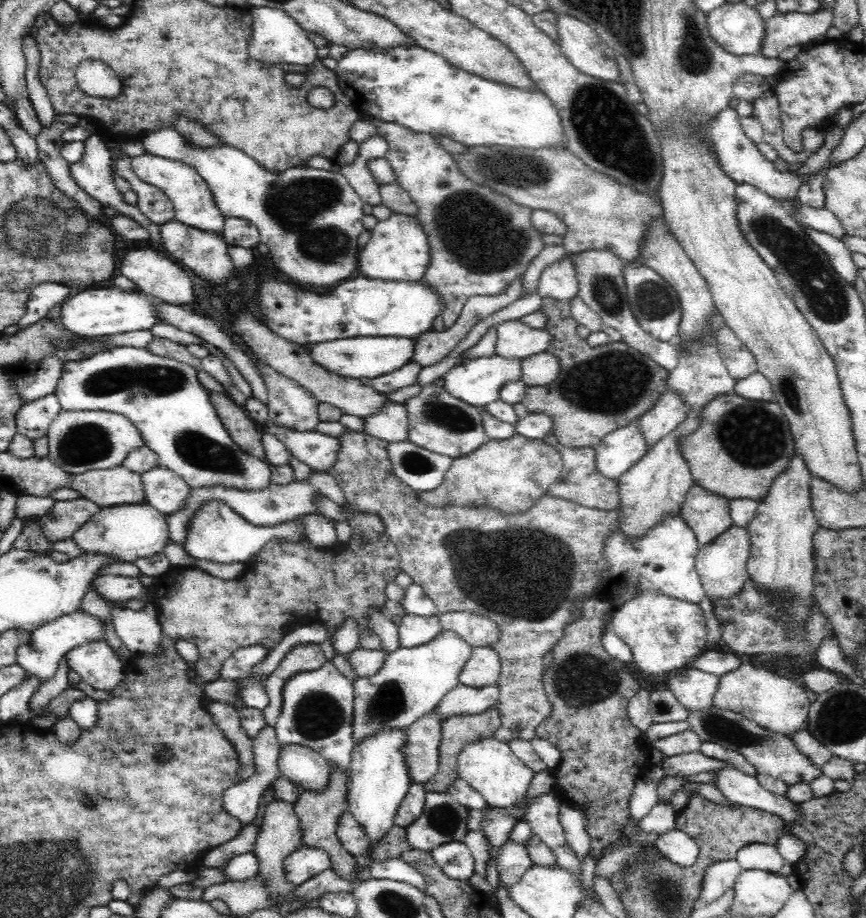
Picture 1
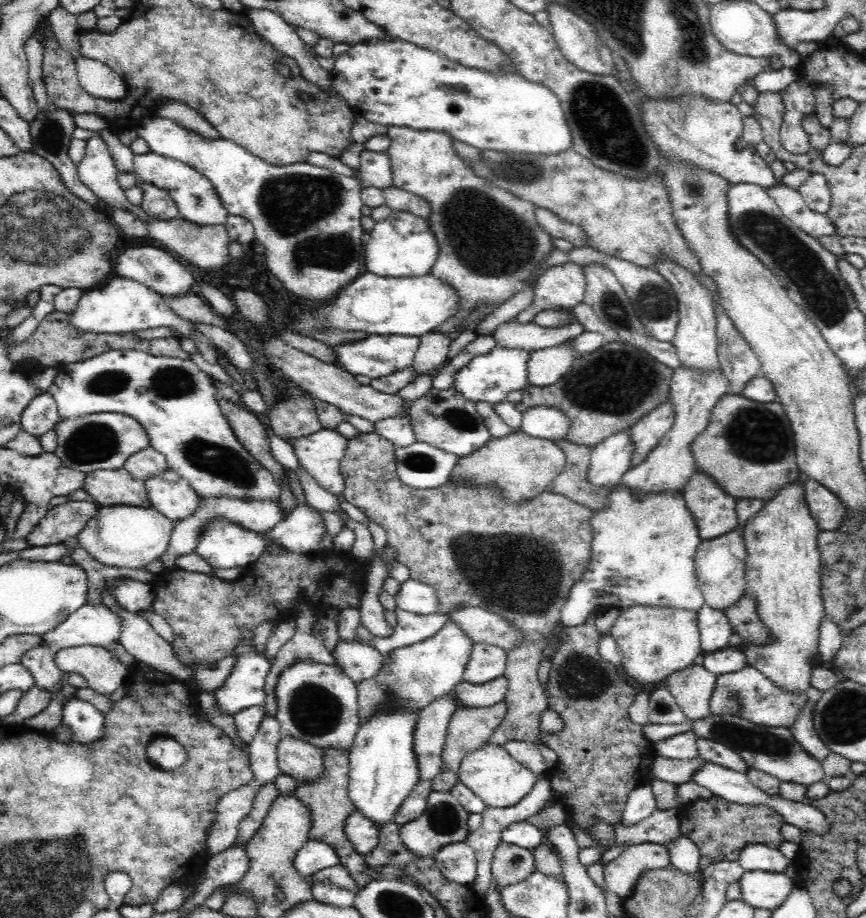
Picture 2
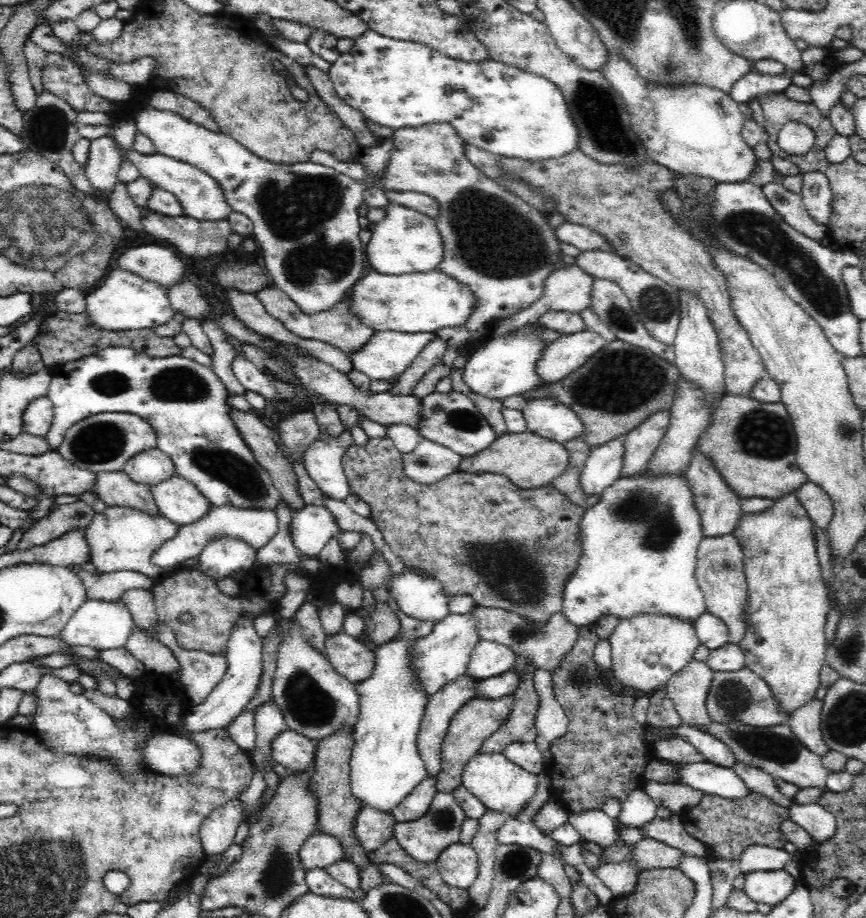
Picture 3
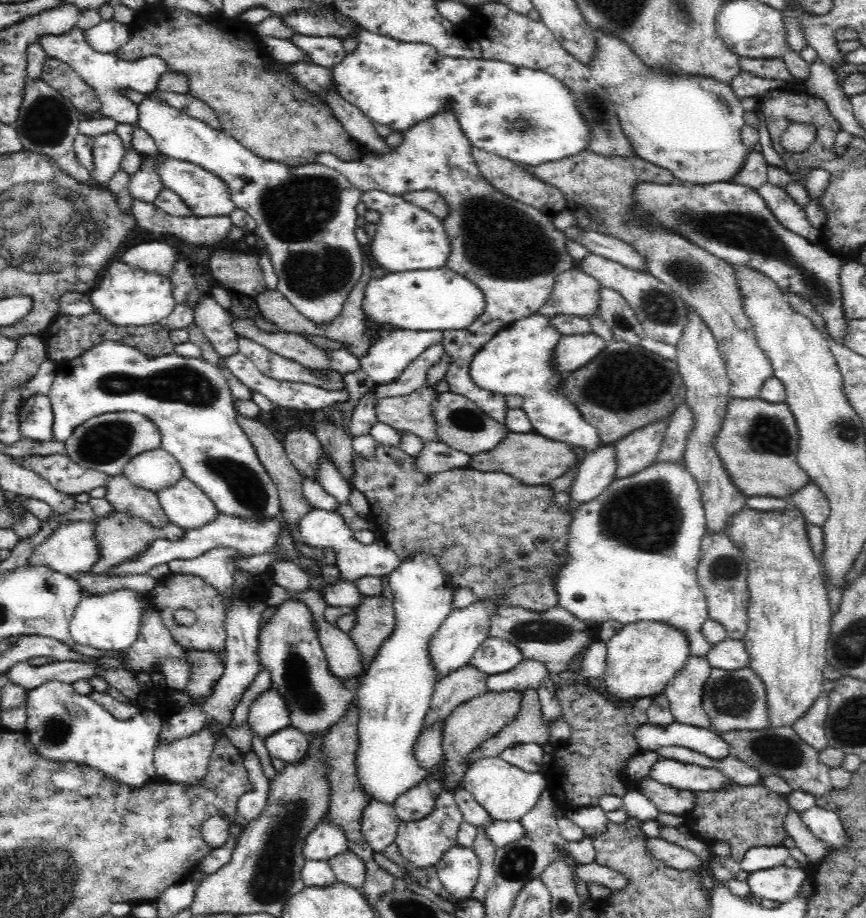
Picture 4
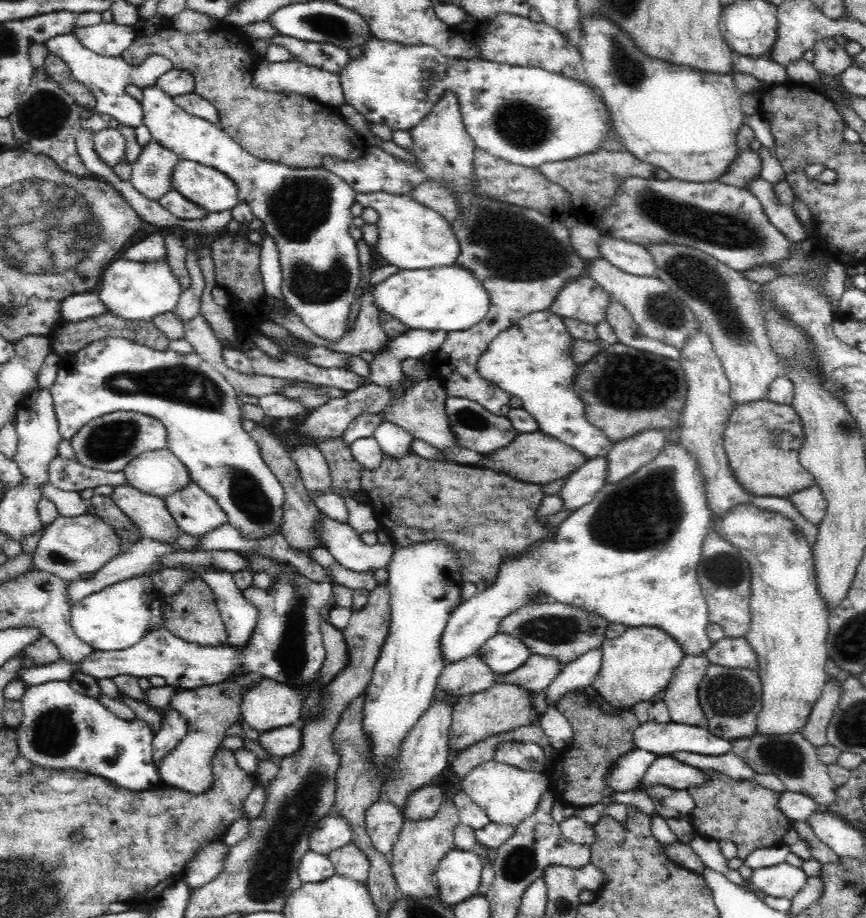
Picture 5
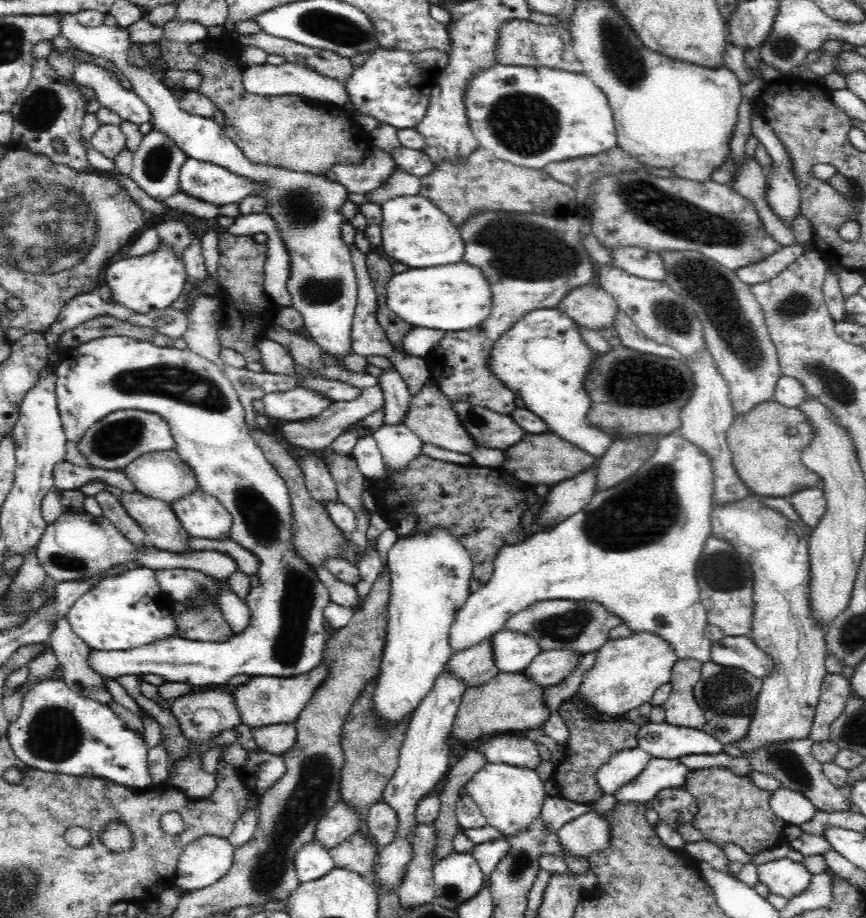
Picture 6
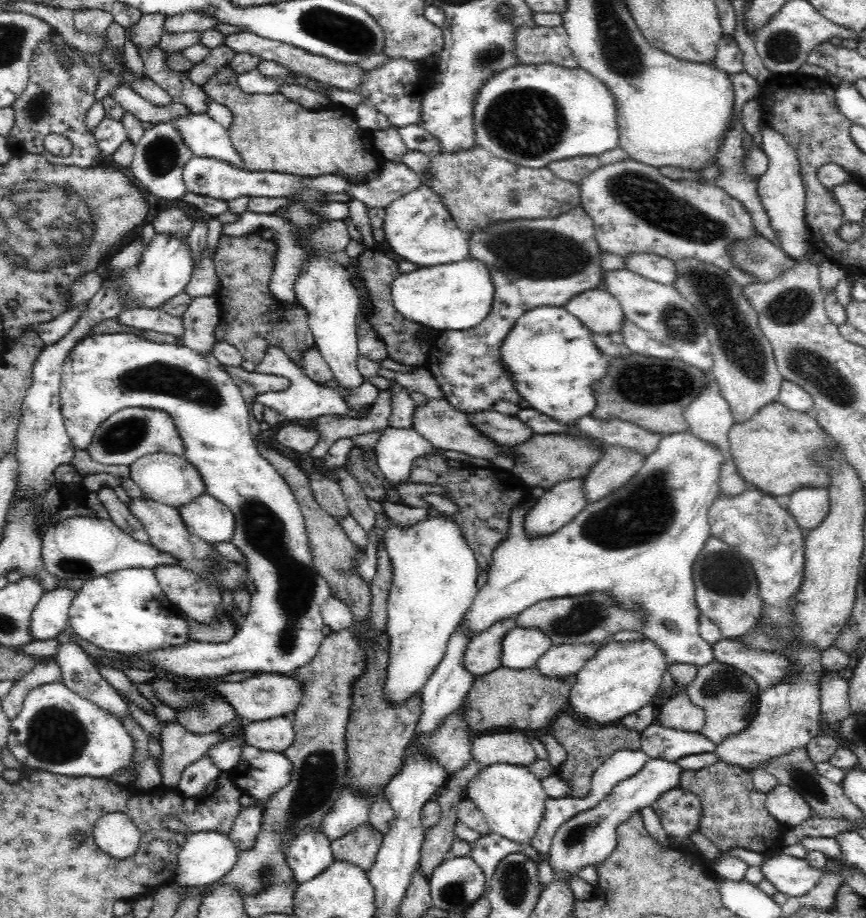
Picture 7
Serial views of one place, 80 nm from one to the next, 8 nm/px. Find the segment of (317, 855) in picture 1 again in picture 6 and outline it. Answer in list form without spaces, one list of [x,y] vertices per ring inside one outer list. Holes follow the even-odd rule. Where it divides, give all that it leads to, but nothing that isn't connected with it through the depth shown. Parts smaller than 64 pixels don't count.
[[[346,801],[339,802],[318,821],[314,838],[326,848],[334,848],[336,844],[344,842],[359,828],[359,812],[346,805]]]

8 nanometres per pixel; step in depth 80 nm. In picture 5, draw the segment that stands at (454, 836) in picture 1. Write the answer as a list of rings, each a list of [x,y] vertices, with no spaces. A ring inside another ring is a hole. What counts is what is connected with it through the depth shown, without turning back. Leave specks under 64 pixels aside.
[[[444,798],[444,806],[430,820],[404,819],[403,827],[389,854],[389,863],[395,876],[400,897],[436,900],[435,868],[440,859],[454,846],[453,829],[458,824],[458,813],[453,801]]]

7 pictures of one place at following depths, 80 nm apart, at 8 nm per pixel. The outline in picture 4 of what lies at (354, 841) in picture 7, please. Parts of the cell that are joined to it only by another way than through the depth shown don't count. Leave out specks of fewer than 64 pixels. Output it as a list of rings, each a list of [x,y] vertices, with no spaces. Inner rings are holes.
[[[349,848],[328,860],[339,882],[362,889],[365,884],[367,867],[355,852]]]

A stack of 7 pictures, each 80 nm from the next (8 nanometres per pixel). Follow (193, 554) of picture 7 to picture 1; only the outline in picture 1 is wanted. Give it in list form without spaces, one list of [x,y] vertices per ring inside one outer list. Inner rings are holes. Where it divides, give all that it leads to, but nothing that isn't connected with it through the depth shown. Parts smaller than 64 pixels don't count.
[[[124,465],[109,469],[90,469],[88,472],[71,476],[71,484],[68,487],[78,490],[82,497],[98,503],[101,507],[146,503],[145,488],[141,476],[124,468]]]

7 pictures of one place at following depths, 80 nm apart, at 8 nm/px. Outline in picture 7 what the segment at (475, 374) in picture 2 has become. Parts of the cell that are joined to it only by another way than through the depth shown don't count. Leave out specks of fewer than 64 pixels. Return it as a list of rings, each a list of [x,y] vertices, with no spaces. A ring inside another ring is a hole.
[[[540,306],[526,312],[510,329],[508,336],[499,348],[499,356],[503,366],[507,367],[507,374],[511,375],[518,394],[530,406],[545,416],[549,416],[564,428],[563,434],[571,434],[575,438],[588,438],[594,445],[603,450],[606,444],[597,443],[592,437],[577,432],[577,420],[588,416],[596,408],[597,400],[593,393],[595,382],[606,376],[611,358],[606,356],[592,340],[593,332],[586,329],[578,318],[570,315],[564,306]]]

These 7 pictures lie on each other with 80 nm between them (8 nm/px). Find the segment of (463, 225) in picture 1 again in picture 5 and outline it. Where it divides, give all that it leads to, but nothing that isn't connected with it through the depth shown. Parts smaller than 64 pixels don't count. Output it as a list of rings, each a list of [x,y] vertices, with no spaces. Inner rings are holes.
[[[445,91],[429,114],[421,120],[421,123],[409,131],[414,138],[414,144],[407,150],[415,156],[414,162],[411,162],[410,165],[405,161],[399,161],[377,146],[369,145],[365,148],[363,155],[354,162],[326,157],[323,167],[335,176],[342,177],[345,184],[348,184],[355,194],[382,192],[390,195],[408,195],[426,181],[434,181],[443,184],[455,195],[459,207],[459,217],[451,222],[451,228],[458,239],[460,249],[455,264],[473,272],[474,276],[486,287],[490,297],[490,308],[482,322],[478,322],[472,328],[465,331],[447,332],[444,342],[432,356],[430,367],[433,374],[442,380],[442,386],[447,396],[462,397],[480,404],[496,416],[507,416],[511,409],[512,395],[479,376],[477,369],[479,356],[486,352],[491,340],[494,340],[498,333],[510,328],[518,320],[531,313],[548,310],[555,297],[558,296],[559,289],[567,281],[587,274],[587,261],[574,251],[574,247],[570,243],[569,228],[557,220],[557,217],[543,216],[536,210],[527,210],[512,204],[505,204],[502,201],[494,201],[485,194],[477,193],[477,182],[473,178],[473,158],[477,146],[466,130],[457,96],[452,91]]]

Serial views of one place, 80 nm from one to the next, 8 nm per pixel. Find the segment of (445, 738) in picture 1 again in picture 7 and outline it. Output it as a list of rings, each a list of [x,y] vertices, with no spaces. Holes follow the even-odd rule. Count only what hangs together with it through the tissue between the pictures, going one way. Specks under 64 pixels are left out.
[[[501,665],[496,671],[478,676],[474,680],[463,701],[464,719],[467,720],[468,728],[473,735],[517,728],[537,730],[548,727],[567,704],[576,680],[576,675],[550,679],[540,675],[535,666],[514,670]]]

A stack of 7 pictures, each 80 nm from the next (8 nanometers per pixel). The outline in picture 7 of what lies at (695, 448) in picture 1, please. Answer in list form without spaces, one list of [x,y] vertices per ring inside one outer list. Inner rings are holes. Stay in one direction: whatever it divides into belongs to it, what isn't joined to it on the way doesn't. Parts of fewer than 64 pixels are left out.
[[[780,401],[759,409],[750,420],[729,430],[730,453],[740,476],[751,487],[786,500],[801,488],[827,487],[831,475],[826,467],[812,462],[812,454],[833,438],[817,423],[813,413],[786,408]]]

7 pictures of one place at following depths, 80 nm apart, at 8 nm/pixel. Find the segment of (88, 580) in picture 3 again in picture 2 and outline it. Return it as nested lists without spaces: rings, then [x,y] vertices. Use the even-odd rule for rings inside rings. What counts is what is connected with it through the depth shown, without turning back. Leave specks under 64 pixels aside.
[[[118,576],[118,578],[112,578],[112,580],[106,580],[104,586],[100,588],[100,604],[107,606],[110,610],[117,612],[121,620],[123,620],[123,629],[121,630],[121,637],[119,643],[126,649],[128,655],[132,657],[132,660],[140,660],[144,664],[148,664],[149,668],[154,668],[157,672],[166,672],[166,674],[172,674],[176,676],[178,680],[190,681],[193,678],[191,668],[183,666],[174,654],[174,650],[170,643],[167,643],[162,639],[153,629],[149,623],[138,618],[138,615],[124,612],[123,608],[119,606],[117,600],[113,595],[113,588],[118,581],[129,581],[131,578],[125,576]]]

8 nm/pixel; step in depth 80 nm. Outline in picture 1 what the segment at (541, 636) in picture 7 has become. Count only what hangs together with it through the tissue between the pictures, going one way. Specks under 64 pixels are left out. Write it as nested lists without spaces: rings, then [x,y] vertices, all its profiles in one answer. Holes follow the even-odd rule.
[[[491,645],[473,647],[472,655],[459,676],[459,684],[466,687],[485,688],[495,684],[501,672],[500,657]]]

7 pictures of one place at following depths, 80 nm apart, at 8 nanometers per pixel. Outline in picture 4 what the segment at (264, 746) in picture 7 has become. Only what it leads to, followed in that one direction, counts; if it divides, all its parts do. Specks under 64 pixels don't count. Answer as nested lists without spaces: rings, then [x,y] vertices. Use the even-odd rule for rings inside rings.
[[[288,726],[279,732],[274,732],[264,745],[269,755],[284,763],[300,762],[306,756],[309,736],[295,727]]]

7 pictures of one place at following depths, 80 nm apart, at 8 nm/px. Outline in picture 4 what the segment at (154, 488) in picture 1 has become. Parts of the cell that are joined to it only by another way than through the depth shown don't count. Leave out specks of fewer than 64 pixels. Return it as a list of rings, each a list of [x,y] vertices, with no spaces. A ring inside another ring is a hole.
[[[186,477],[160,489],[156,495],[167,518],[185,531],[203,527],[220,513],[204,491]]]

